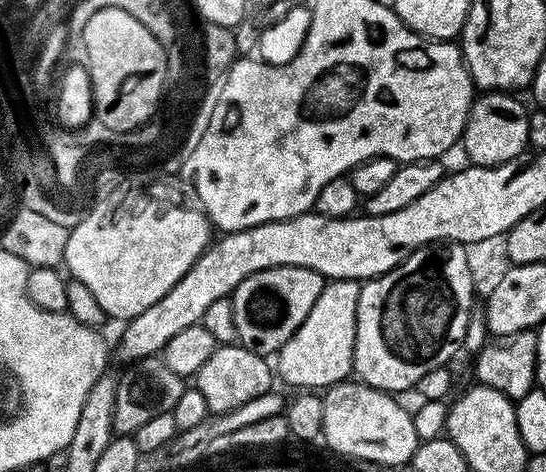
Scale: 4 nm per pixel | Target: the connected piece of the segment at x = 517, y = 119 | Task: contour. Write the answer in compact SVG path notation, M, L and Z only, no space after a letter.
M487 91L479 94L470 105L470 116L466 118L466 127L462 130L461 146L466 146L466 155L471 164L479 167L495 167L516 159L527 150L528 107L513 94L505 91Z

